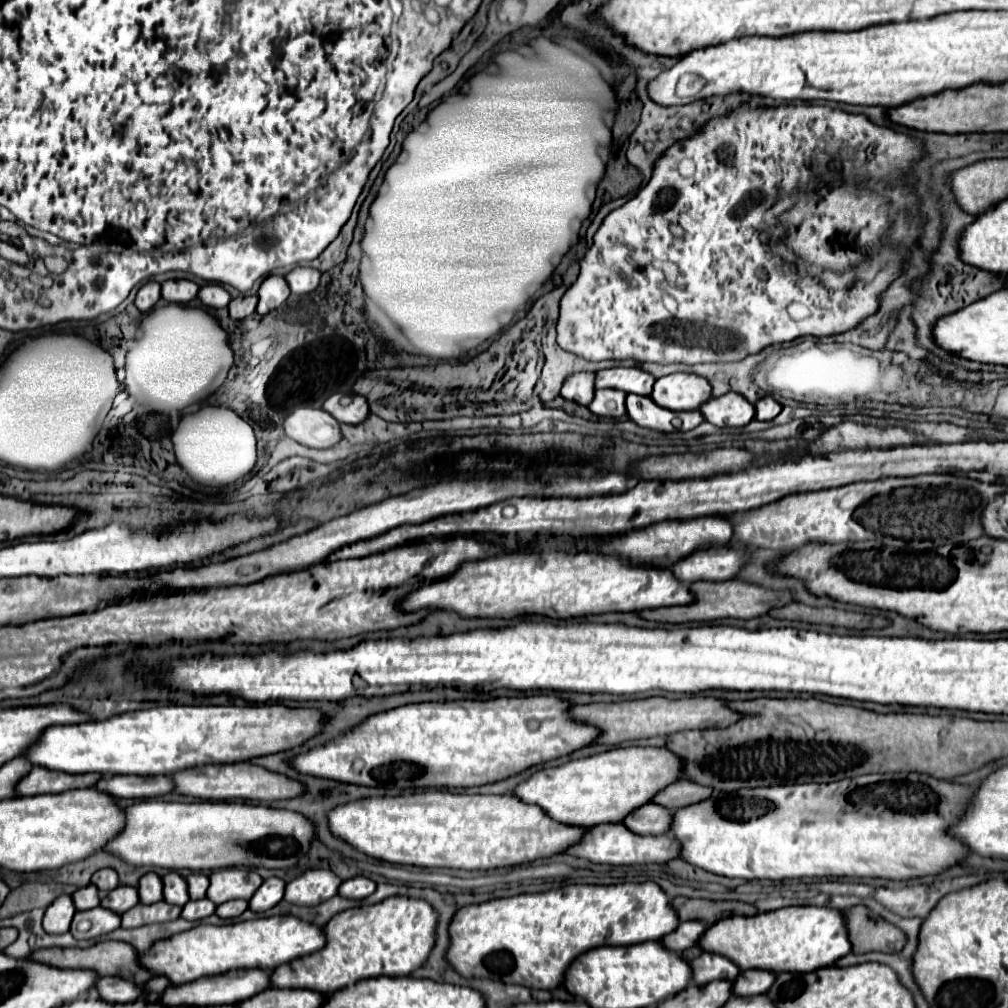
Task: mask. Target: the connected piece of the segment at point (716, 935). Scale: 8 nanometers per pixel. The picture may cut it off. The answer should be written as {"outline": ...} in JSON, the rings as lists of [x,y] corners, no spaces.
{"outline":[[[783,907],[753,917],[727,917],[707,927],[699,947],[707,953],[721,953],[729,961],[737,961],[741,971],[763,969],[771,973],[809,973],[829,967],[851,953],[843,913],[831,907]]]}

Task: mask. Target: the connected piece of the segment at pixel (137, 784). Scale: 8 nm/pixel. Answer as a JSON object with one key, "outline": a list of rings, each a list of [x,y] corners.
{"outline":[[[115,775],[115,777],[103,777],[95,787],[99,791],[123,799],[151,799],[173,791],[173,785],[169,785],[169,775],[155,775],[155,777]]]}

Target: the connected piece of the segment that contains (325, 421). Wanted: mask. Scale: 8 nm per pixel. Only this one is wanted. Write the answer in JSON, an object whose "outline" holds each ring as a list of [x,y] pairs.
{"outline":[[[307,405],[293,407],[293,411],[285,417],[283,427],[287,437],[305,447],[325,449],[341,441],[339,421],[327,411],[313,409]]]}

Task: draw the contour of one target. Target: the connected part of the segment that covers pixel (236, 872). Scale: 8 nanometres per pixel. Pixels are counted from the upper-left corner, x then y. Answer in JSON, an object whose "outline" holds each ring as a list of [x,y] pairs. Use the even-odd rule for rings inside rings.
{"outline":[[[219,869],[209,875],[211,885],[207,889],[207,897],[221,905],[231,899],[251,899],[253,893],[261,887],[263,879],[259,873],[251,869]]]}

